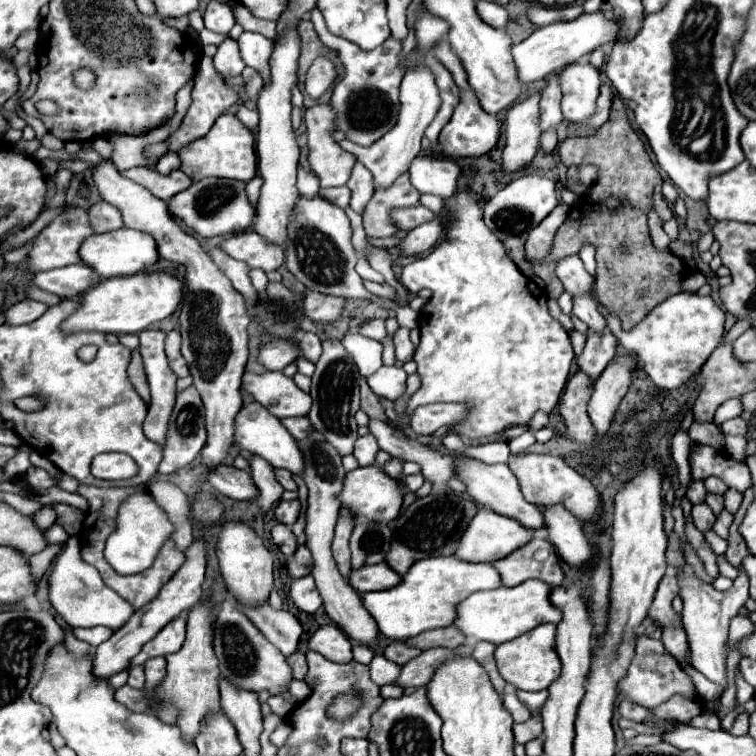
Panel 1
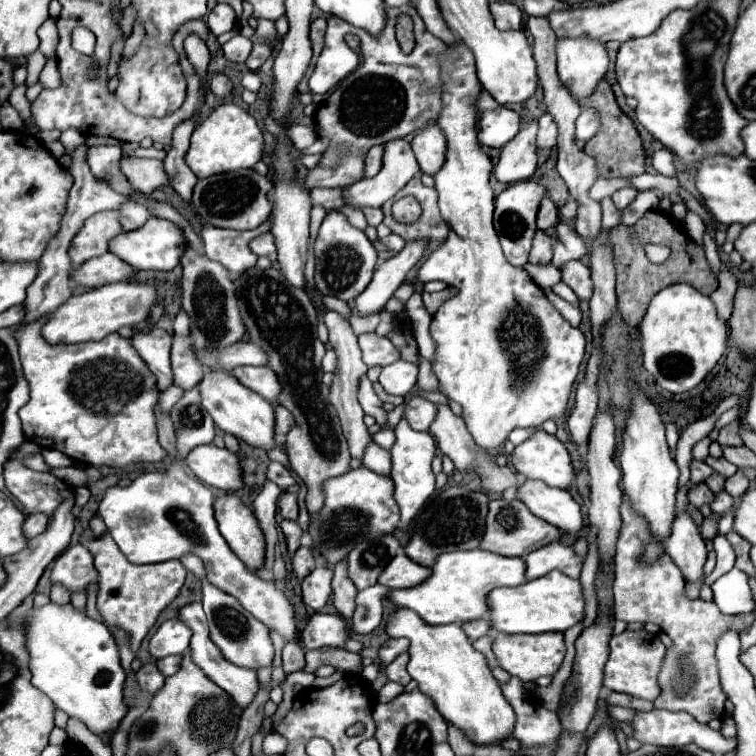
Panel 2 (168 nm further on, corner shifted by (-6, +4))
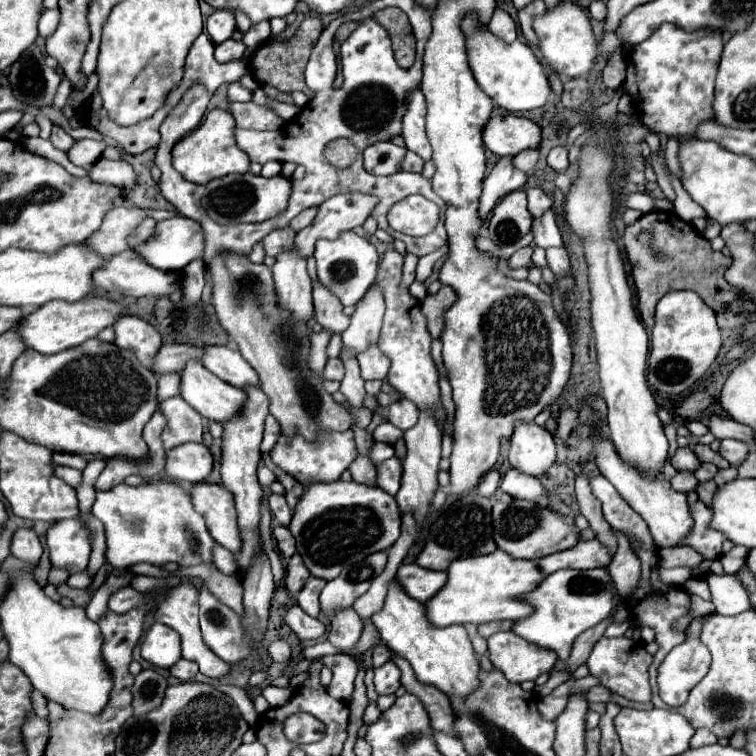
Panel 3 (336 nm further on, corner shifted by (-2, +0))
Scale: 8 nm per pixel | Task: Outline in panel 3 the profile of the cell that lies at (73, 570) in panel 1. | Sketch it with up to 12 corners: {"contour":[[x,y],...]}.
{"contour":[[77,519],[47,531],[51,565],[69,575],[87,567],[91,545]]}

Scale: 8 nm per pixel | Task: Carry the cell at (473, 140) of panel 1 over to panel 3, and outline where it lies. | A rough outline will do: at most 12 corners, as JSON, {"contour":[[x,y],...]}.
{"contour":[[491,115],[483,143],[499,157],[541,143],[525,117]]}

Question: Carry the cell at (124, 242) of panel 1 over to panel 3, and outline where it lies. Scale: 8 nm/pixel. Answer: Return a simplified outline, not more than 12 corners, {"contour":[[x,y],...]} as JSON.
{"contour":[[159,221],[133,251],[159,271],[181,271],[203,257],[199,223]]}

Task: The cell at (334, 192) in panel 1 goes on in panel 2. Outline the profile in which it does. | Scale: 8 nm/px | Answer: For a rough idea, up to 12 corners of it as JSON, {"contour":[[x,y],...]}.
{"contour":[[315,189],[311,203],[327,211],[343,205],[341,189]]}

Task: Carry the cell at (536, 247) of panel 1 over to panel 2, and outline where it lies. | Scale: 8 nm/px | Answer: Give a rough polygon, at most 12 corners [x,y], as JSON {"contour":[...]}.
{"contour":[[545,195],[537,227],[549,229],[557,221],[557,205]]}

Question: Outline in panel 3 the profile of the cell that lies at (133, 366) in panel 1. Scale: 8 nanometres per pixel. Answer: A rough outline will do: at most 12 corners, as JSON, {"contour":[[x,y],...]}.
{"contour":[[171,479],[99,491],[115,569],[213,563],[205,519]]}

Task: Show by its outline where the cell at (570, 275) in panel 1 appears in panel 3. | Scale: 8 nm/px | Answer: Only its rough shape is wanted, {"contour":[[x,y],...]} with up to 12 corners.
{"contour":[[553,211],[533,221],[535,245],[561,247]]}

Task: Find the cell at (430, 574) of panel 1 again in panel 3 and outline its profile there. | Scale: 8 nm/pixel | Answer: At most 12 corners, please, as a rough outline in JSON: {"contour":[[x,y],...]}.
{"contour":[[503,551],[455,559],[425,605],[435,627],[517,621],[545,577]]}

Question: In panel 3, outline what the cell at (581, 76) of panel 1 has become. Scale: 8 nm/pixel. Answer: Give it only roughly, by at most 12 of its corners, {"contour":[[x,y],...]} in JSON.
{"contour":[[571,1],[533,21],[539,51],[563,79],[589,75],[597,41]]}

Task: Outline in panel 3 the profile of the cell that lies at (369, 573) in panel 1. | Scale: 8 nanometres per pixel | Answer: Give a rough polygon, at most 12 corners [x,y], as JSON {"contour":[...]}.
{"contour":[[403,563],[395,583],[425,603],[447,581],[445,571]]}

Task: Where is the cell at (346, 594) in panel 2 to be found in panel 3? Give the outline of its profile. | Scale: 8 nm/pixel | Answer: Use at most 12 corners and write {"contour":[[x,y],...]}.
{"contour":[[355,609],[335,611],[329,641],[349,653],[363,629]]}

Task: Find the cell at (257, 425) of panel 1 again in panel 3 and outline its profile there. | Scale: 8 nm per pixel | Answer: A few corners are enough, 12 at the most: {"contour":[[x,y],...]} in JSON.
{"contour":[[187,363],[181,395],[205,419],[227,423],[247,401],[201,363]]}

